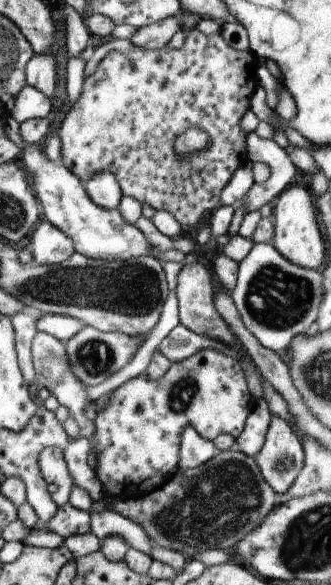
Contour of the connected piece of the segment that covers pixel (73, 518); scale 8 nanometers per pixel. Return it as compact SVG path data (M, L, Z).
M68 503L66 507L62 507L58 511L58 515L52 519L52 523L48 523L48 525L38 523L38 525L68 539L68 537L74 537L74 535L90 533L92 531L92 515L86 513L86 511L80 511L72 503Z

